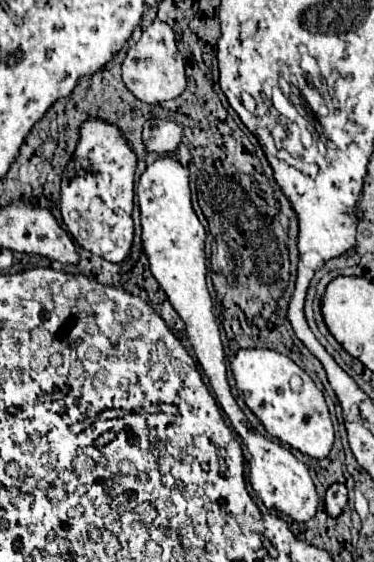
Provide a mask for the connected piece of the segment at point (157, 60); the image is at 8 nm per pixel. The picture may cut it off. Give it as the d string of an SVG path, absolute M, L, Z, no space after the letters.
M155 21L147 29L143 29L141 39L127 51L127 57L121 66L122 79L127 89L145 103L167 101L167 99L179 97L187 87L183 65L185 63L181 53L177 51L173 29L167 23Z

